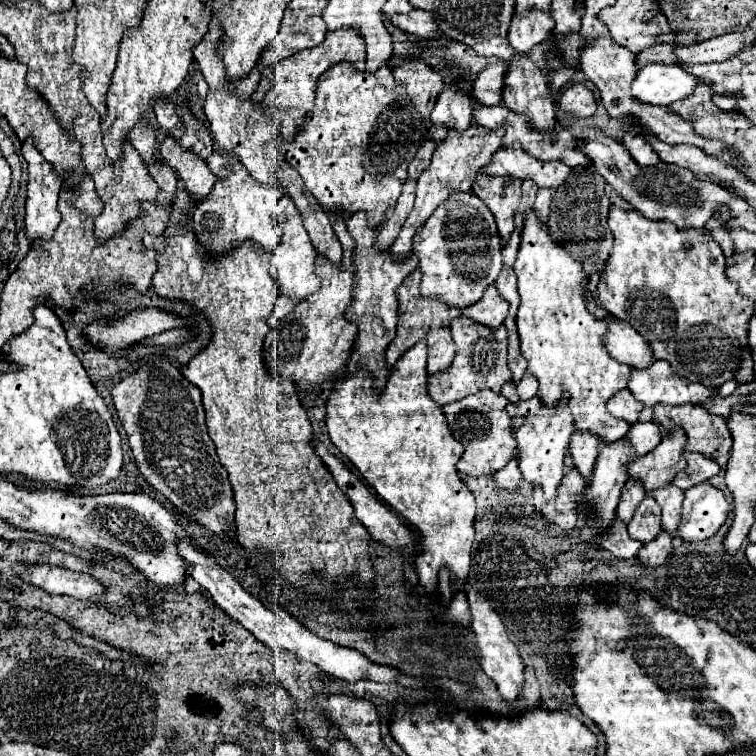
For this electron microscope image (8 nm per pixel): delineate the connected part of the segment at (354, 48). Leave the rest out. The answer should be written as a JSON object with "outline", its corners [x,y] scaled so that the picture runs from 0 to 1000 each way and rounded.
{"outline":[[[454,36],[454,38],[446,38],[446,41],[433,41],[430,54],[422,62],[403,65],[403,67],[396,67],[396,70],[390,70],[385,75],[374,78],[366,86],[366,97],[364,97],[364,104],[361,104],[361,118],[348,131],[348,139],[351,142],[361,139],[361,142],[369,142],[369,144],[398,142],[398,144],[409,147],[414,142],[422,99],[430,97],[438,86],[443,86],[448,81],[470,83],[472,91],[483,89],[483,54],[464,36]]]}

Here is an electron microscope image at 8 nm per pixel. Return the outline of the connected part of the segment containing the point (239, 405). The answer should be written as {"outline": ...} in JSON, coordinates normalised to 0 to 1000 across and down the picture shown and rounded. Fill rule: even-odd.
{"outline":[[[245,287],[242,292],[234,295],[237,303],[234,308],[229,311],[210,311],[210,313],[202,313],[202,311],[192,311],[192,324],[197,329],[205,329],[208,332],[208,361],[202,366],[202,380],[205,385],[213,390],[213,393],[224,393],[224,396],[245,396],[250,398],[258,409],[269,411],[279,430],[282,430],[282,448],[279,454],[253,475],[253,480],[242,488],[242,496],[258,509],[266,515],[269,520],[269,536],[271,536],[271,546],[274,546],[274,570],[279,575],[279,583],[284,586],[287,591],[287,602],[290,602],[290,610],[292,615],[298,618],[298,623],[303,626],[303,636],[306,636],[306,644],[308,644],[308,652],[311,652],[311,665],[313,665],[313,673],[311,673],[311,689],[313,689],[313,705],[316,705],[316,718],[332,729],[356,729],[356,726],[364,726],[369,731],[366,737],[366,745],[369,745],[369,755],[372,761],[382,769],[382,771],[393,771],[396,776],[401,779],[409,779],[419,787],[440,787],[440,782],[435,776],[443,776],[440,769],[451,769],[456,763],[464,763],[470,761],[472,766],[478,766],[480,771],[491,771],[496,758],[493,758],[493,747],[491,747],[491,737],[488,737],[488,716],[491,716],[491,708],[488,702],[470,687],[467,681],[467,671],[462,665],[462,660],[456,657],[456,652],[446,644],[446,639],[440,636],[435,620],[425,612],[425,607],[414,599],[414,591],[411,591],[411,581],[414,581],[414,570],[411,570],[411,560],[406,554],[406,546],[401,541],[401,536],[396,533],[396,525],[393,525],[393,515],[388,509],[385,501],[372,501],[366,496],[356,496],[356,491],[351,491],[351,475],[345,470],[348,464],[348,451],[351,451],[351,443],[356,440],[356,417],[366,401],[366,356],[361,353],[361,345],[358,345],[358,337],[351,337],[351,332],[340,332],[340,327],[329,327],[329,321],[324,321],[324,327],[313,327],[313,332],[308,332],[308,337],[298,337],[298,343],[276,343],[276,337],[271,337],[271,332],[266,332],[263,321],[261,321],[261,311],[255,306],[255,292],[253,287]]]}

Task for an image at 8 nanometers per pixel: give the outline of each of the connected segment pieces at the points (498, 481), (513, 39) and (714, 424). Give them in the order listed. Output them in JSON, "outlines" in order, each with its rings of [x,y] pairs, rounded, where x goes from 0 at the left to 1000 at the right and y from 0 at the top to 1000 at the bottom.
{"outlines":[[[[676,607],[673,615],[657,626],[652,626],[652,636],[657,644],[665,644],[665,647],[681,647],[689,636],[689,623],[684,618],[684,610]]],[[[705,15],[705,20],[694,20],[694,22],[679,22],[671,52],[684,67],[697,70],[710,57],[726,52],[731,33],[734,33],[731,22],[721,20],[718,15]]],[[[869,536],[864,560],[874,562],[877,570],[906,565],[909,589],[906,597],[919,597],[933,604],[948,607],[967,597],[970,581],[962,557],[951,549],[933,544],[927,536]]]]}

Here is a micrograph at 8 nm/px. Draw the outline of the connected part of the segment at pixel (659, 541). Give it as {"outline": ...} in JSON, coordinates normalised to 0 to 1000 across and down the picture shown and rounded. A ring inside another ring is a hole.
{"outline":[[[874,702],[869,708],[869,713],[864,713],[861,718],[853,718],[848,724],[848,731],[843,731],[843,737],[848,739],[851,747],[872,750],[882,742],[882,737],[888,731],[888,716],[890,716],[890,708],[885,708],[882,702]]]}

